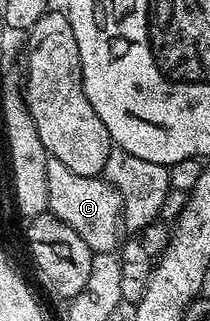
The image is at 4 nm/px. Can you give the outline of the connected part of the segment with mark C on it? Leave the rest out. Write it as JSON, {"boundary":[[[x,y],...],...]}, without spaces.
{"boundary":[[[47,157],[48,164],[48,200],[49,213],[55,214],[60,221],[68,224],[84,244],[95,252],[110,252],[115,249],[118,237],[124,234],[122,221],[122,201],[116,188],[110,185],[105,178],[99,176],[76,176],[72,168],[60,164],[60,160]]]}

